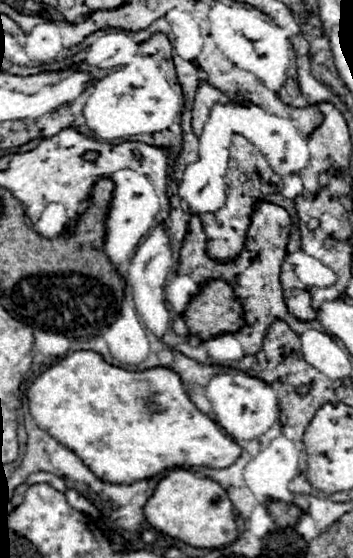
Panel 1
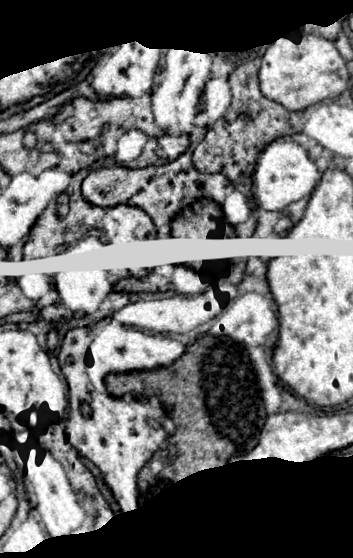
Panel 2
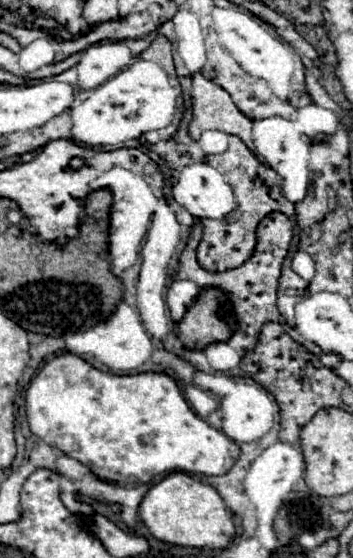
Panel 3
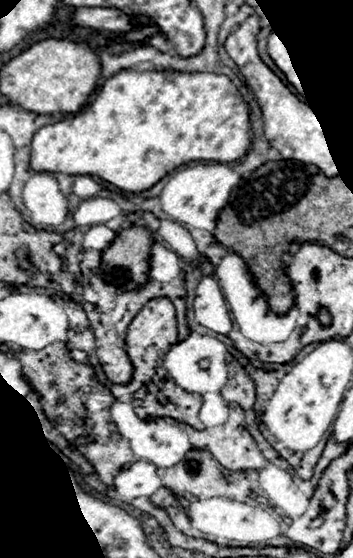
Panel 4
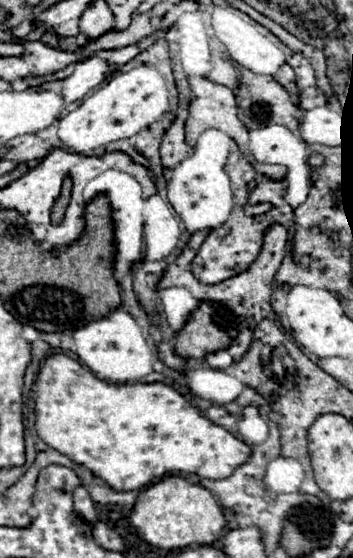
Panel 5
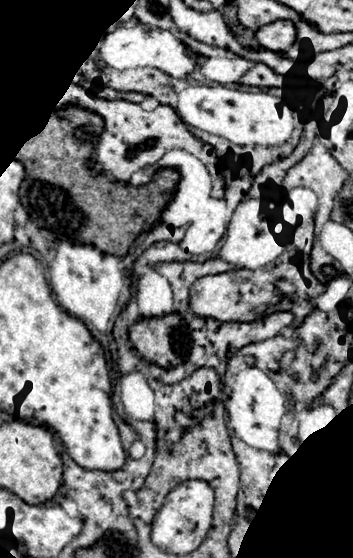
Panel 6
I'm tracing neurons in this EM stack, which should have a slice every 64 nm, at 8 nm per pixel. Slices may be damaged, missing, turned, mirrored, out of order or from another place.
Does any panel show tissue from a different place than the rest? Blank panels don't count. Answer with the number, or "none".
none

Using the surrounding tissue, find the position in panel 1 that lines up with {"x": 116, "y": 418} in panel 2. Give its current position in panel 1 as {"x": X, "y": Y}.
{"x": 69, "y": 184}

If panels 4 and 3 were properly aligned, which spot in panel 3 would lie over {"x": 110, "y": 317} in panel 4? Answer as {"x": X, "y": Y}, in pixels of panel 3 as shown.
{"x": 255, "y": 285}

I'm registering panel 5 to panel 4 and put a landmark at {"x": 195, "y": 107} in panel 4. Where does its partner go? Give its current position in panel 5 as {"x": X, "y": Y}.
{"x": 77, "y": 421}

